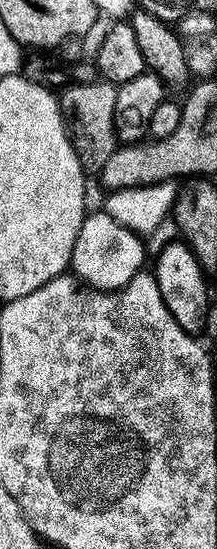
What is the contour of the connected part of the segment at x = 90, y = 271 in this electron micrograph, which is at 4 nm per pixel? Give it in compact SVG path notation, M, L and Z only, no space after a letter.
M104 210L90 211L79 230L79 238L75 238L72 275L82 285L97 288L100 292L115 292L126 288L131 278L142 271L141 263L145 260L145 248L142 237L136 232L127 230L115 218L111 218Z

